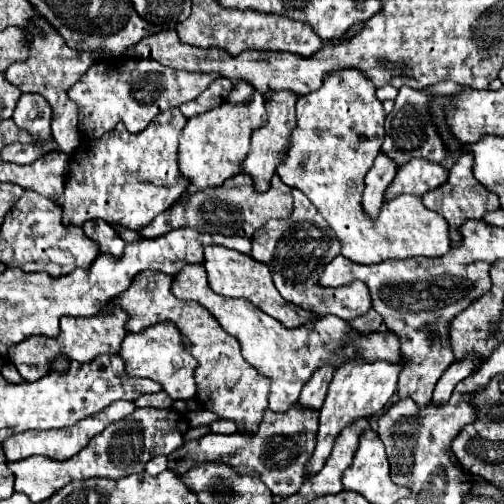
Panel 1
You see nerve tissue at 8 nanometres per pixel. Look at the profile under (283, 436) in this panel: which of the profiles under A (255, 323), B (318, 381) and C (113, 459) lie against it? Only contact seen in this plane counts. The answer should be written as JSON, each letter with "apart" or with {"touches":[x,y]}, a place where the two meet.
{"A":{"touches":[283,410]},"B":{"touches":[307,406]},"C":{"touches":[176,449]}}

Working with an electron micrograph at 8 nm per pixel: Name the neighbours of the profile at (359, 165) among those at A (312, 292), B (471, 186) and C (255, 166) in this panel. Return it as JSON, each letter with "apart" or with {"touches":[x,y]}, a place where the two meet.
{"A":{"touches":[321,216]},"B":{"touches":[441,215]},"C":{"touches":[289,135]}}

